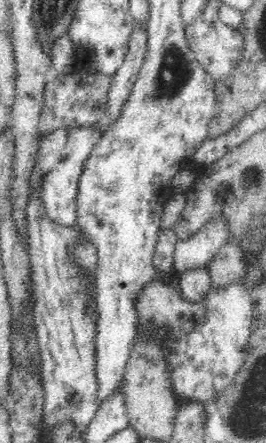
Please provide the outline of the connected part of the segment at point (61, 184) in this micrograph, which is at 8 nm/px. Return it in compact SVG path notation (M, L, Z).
M96 126L90 128L57 129L41 140L36 168L40 173L41 182L38 184L41 192L42 205L46 215L56 223L65 227L72 227L77 222L77 195L79 181L86 160L94 151L95 145L102 139L103 133Z

